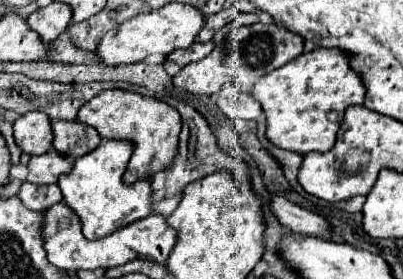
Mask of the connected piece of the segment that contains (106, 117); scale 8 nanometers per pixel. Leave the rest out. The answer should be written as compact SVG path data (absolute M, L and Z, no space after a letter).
M104 91L80 109L78 121L94 127L104 139L124 139L134 145L134 153L124 173L126 185L146 179L144 175L153 176L156 171L168 169L178 153L178 135L182 131L178 111L152 97L130 91Z

